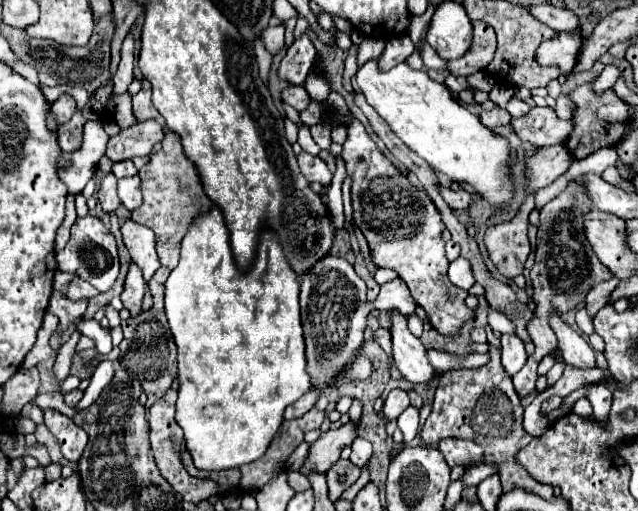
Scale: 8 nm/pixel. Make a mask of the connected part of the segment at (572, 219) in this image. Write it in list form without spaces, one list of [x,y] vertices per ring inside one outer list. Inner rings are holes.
[[[572,181],[572,183],[568,183],[568,187],[558,197],[548,201],[544,205],[544,209],[540,211],[536,263],[530,269],[530,279],[532,279],[532,287],[534,287],[536,315],[528,323],[528,331],[532,335],[532,343],[536,345],[536,351],[534,351],[534,355],[528,357],[526,365],[512,377],[516,393],[522,395],[522,397],[530,395],[534,391],[534,385],[536,385],[536,379],[538,379],[536,367],[542,361],[542,357],[558,347],[558,339],[556,339],[554,331],[548,325],[550,311],[558,309],[558,313],[562,315],[564,311],[568,311],[568,309],[576,307],[578,303],[582,303],[588,289],[594,283],[600,283],[600,281],[606,281],[606,279],[612,277],[612,273],[600,263],[600,259],[592,253],[592,247],[584,239],[582,211],[586,213],[590,207],[592,207],[592,203],[590,203],[588,195],[584,193],[584,189],[576,181]],[[576,199],[580,199],[580,207],[578,207]]]

